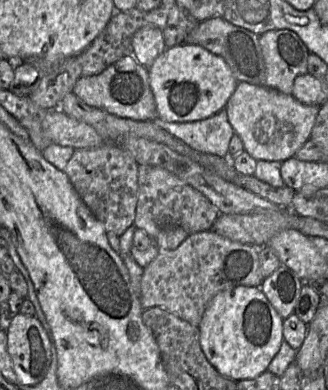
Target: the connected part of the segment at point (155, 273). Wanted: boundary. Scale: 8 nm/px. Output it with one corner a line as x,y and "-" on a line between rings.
212,230
190,234
174,250
158,250
158,255
143,268
139,300
142,308
160,307
199,326
205,309
221,291
237,286
261,288
265,279
259,265
259,248
225,238

